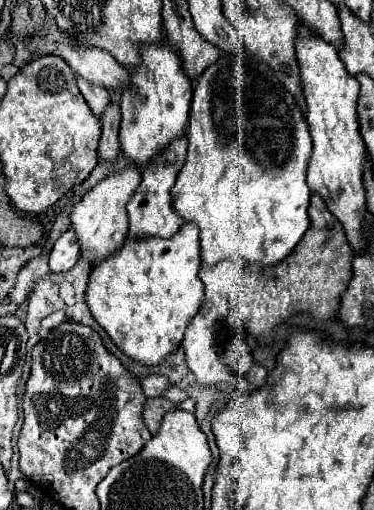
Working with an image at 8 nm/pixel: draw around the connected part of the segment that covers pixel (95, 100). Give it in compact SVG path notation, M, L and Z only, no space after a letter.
M76 75L76 83L78 83L80 93L82 93L84 99L88 101L92 113L94 113L96 117L100 117L102 111L104 111L104 107L106 107L108 101L110 101L108 89L106 89L106 87L100 87L100 85L94 85L94 83L88 83L86 79L80 79L80 75Z

